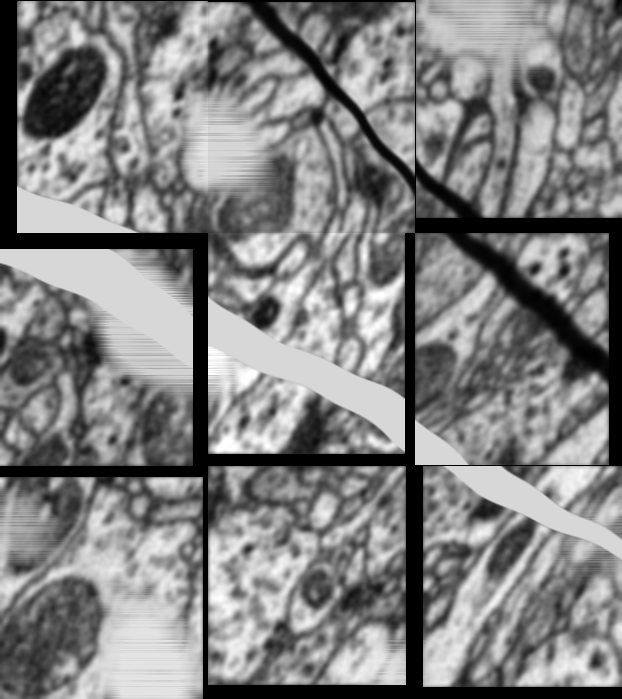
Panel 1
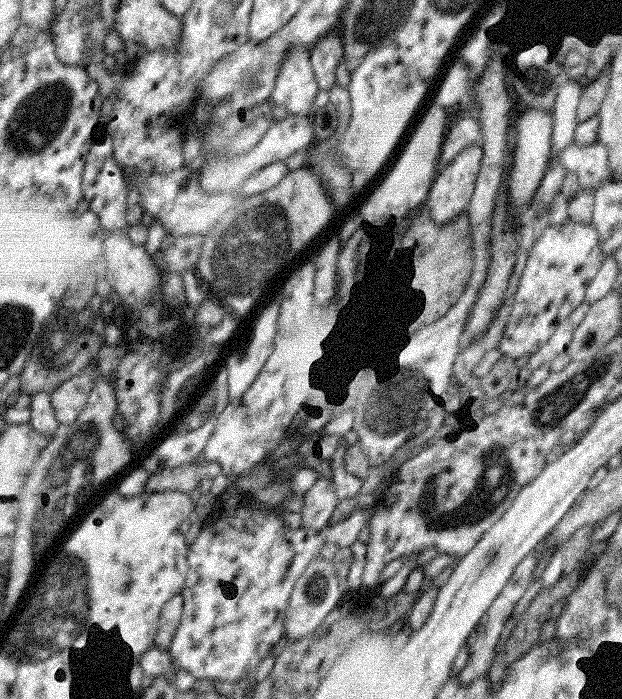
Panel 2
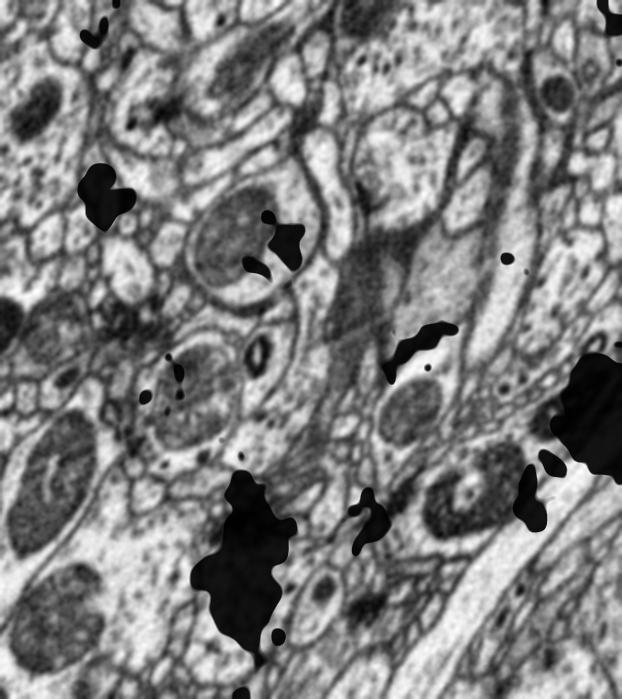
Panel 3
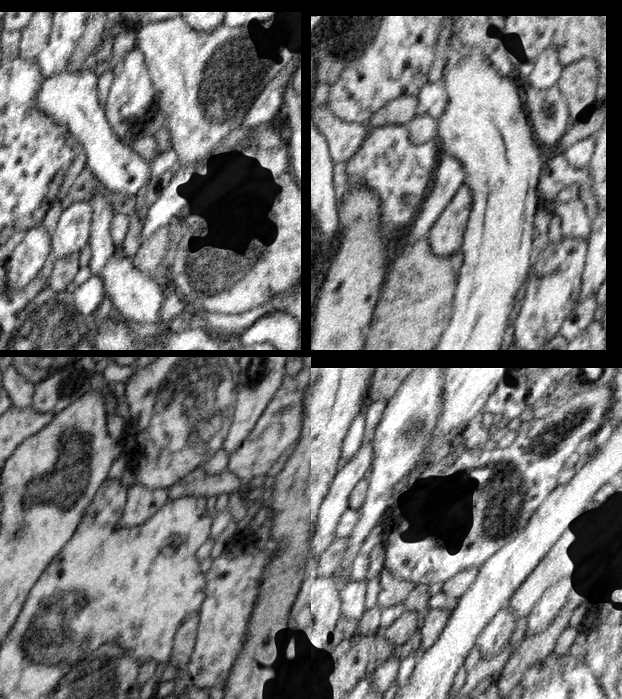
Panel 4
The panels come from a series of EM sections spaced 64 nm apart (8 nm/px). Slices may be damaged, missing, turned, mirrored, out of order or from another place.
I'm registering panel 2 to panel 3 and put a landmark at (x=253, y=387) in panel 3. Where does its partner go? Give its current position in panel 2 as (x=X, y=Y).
(x=238, y=375)

